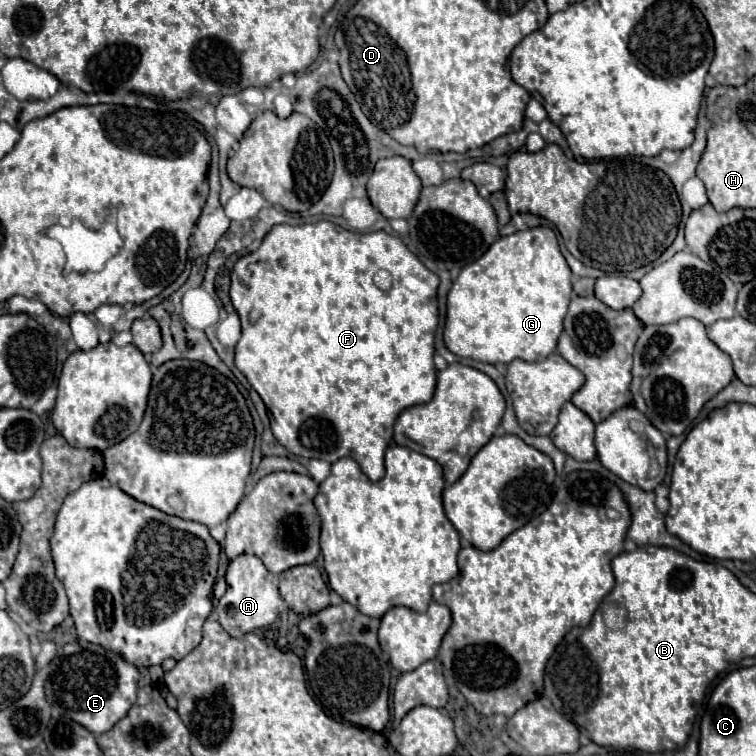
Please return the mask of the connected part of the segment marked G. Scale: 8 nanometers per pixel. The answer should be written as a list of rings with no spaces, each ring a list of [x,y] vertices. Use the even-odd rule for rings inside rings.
[[[531,227],[513,235],[499,237],[481,259],[465,265],[447,295],[447,321],[443,339],[449,351],[483,363],[511,363],[513,359],[543,361],[557,347],[563,331],[571,289],[571,269],[559,251],[555,233],[549,227]]]

